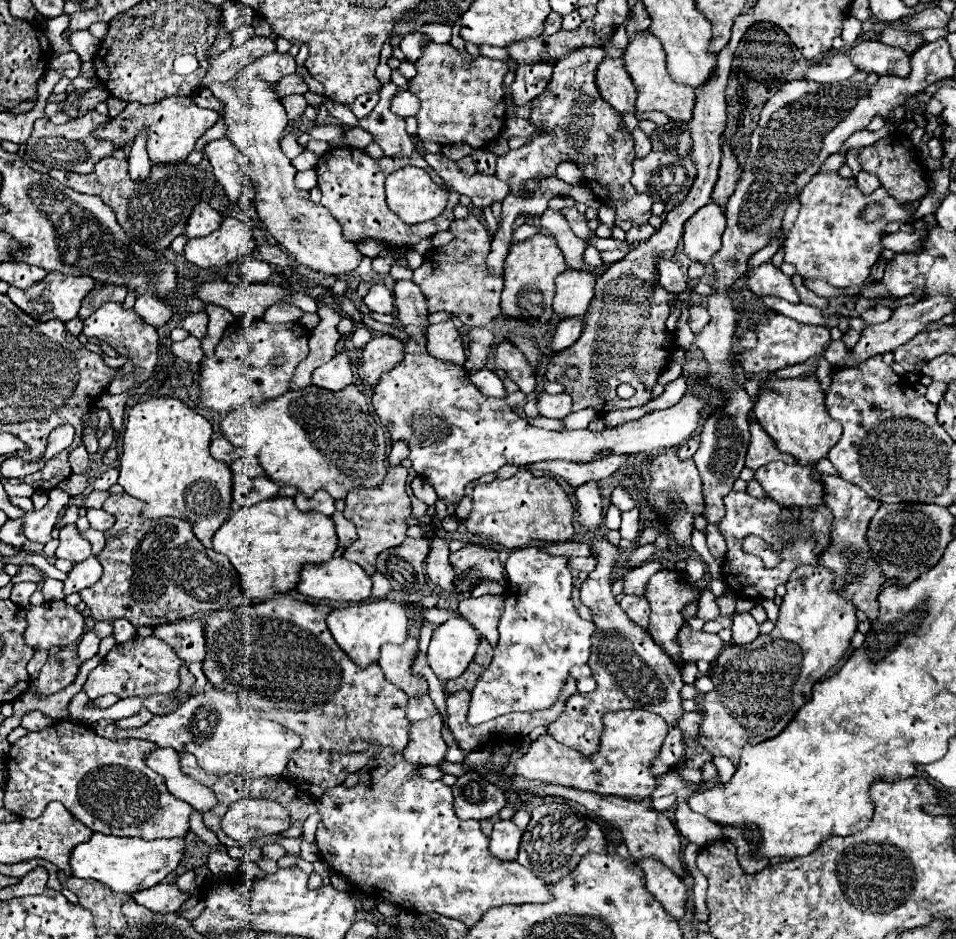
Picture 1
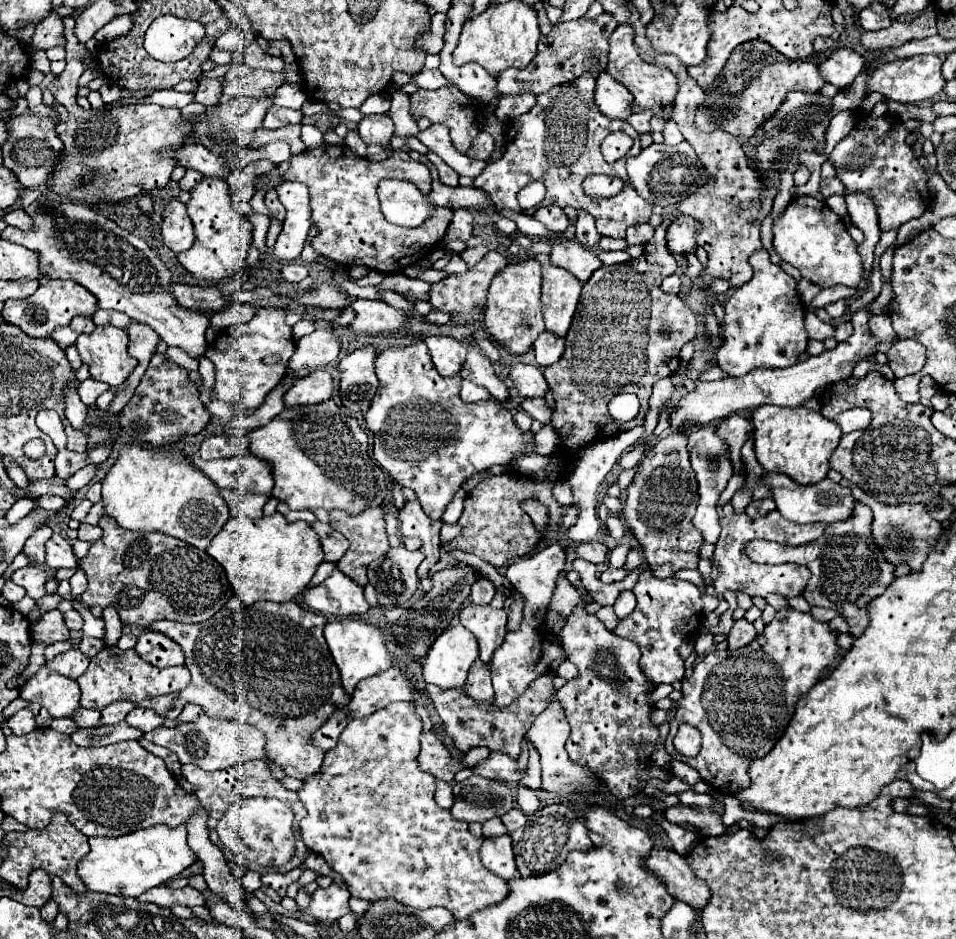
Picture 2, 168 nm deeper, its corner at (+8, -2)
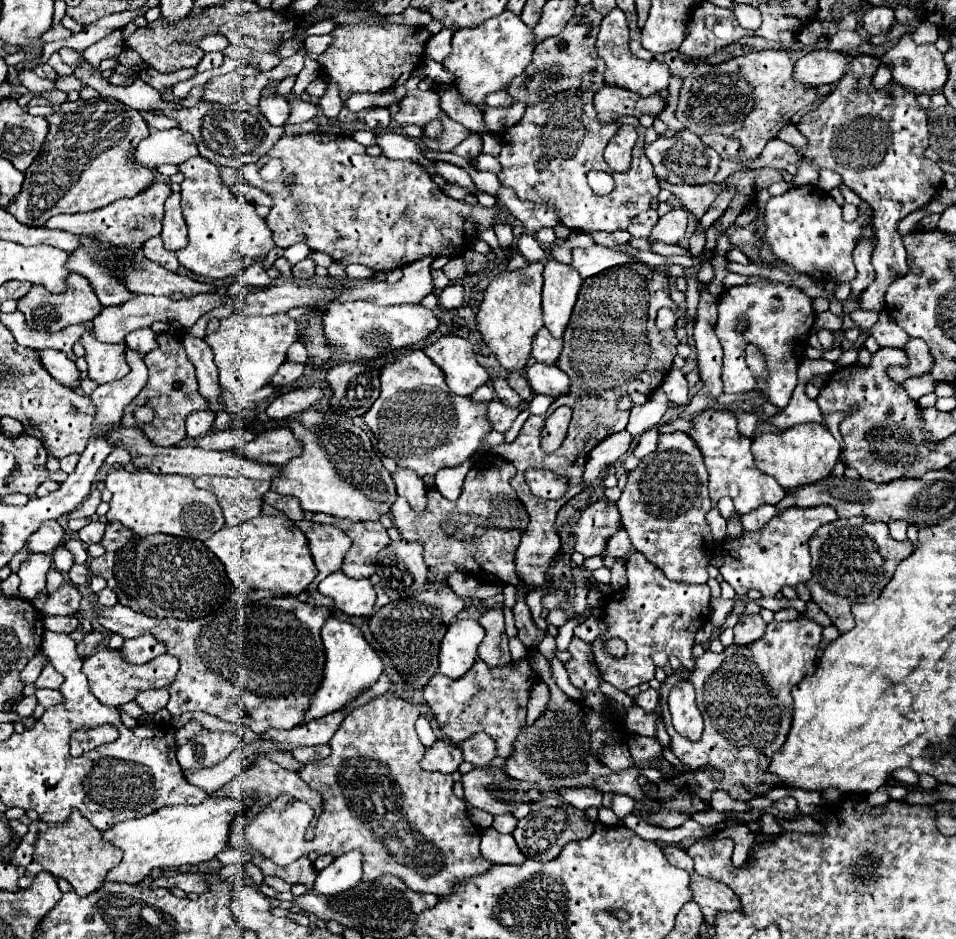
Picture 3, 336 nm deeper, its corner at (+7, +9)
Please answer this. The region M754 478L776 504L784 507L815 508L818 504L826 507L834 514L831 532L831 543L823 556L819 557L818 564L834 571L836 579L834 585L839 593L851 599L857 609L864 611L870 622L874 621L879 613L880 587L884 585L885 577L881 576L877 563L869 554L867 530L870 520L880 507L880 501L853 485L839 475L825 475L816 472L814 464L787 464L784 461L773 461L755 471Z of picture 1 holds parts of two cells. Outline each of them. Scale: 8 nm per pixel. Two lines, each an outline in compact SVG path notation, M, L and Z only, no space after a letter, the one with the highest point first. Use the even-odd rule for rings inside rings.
M773 461L755 471L754 478L765 491L765 496L770 497L776 504L784 507L815 508L823 504L823 486L813 478L813 471L801 464L787 464L784 461Z
M806 464L813 471L813 478L821 482L823 486L823 504L834 514L834 522L831 532L831 543L823 556L819 557L818 564L826 569L834 571L836 579L834 585L839 593L851 599L857 609L864 611L870 622L874 621L879 613L880 587L884 585L885 577L881 576L877 563L869 554L867 542L867 530L870 520L880 507L880 501L853 485L839 475L825 475L816 472L814 464Z

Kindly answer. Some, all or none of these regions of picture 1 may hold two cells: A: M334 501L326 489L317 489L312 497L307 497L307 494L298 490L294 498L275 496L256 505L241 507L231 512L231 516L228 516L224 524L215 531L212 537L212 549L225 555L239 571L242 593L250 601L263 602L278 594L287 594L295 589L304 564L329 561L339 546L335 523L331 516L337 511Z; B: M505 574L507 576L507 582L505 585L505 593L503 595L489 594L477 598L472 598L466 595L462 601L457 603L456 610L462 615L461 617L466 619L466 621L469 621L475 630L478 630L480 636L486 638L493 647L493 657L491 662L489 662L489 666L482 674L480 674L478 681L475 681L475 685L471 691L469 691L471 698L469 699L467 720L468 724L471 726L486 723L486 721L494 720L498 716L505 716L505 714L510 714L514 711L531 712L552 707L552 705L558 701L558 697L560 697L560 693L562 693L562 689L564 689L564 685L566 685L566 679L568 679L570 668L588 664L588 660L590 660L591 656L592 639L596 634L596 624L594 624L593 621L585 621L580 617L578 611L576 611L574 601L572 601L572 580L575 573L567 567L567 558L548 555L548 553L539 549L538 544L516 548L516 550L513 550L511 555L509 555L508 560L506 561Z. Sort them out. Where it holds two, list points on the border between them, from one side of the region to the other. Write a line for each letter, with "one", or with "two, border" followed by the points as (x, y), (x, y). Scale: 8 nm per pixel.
A: two, border (294, 498), (294, 505), (299, 510), (316, 510), (330, 516)
B: two, border (503, 595), (503, 610), (500, 613), (496, 627), (498, 640), (493, 647)

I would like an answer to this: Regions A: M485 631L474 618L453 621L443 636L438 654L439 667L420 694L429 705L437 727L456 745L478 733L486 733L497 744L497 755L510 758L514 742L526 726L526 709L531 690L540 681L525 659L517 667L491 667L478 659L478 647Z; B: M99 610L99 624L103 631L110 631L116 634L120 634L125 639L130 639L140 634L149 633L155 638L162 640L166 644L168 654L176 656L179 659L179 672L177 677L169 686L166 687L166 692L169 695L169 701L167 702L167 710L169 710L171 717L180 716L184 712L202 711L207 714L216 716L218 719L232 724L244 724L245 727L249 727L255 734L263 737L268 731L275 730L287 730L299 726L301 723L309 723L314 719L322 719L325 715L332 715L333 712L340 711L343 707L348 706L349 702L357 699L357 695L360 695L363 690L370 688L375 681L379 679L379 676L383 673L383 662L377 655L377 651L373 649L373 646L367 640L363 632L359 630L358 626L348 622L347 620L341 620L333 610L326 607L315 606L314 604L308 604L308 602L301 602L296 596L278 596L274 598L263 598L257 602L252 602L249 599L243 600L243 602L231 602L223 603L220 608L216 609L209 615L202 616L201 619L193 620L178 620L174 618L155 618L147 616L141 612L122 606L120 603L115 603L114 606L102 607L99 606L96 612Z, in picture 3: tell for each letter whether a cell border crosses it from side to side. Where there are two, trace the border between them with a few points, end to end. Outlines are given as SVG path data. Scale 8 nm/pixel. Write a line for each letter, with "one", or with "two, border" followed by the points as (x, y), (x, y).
A: two, border (477, 658), (467, 671), (459, 677), (451, 678), (437, 673)
B: two, border (333, 612), (320, 630), (324, 669), (303, 721)

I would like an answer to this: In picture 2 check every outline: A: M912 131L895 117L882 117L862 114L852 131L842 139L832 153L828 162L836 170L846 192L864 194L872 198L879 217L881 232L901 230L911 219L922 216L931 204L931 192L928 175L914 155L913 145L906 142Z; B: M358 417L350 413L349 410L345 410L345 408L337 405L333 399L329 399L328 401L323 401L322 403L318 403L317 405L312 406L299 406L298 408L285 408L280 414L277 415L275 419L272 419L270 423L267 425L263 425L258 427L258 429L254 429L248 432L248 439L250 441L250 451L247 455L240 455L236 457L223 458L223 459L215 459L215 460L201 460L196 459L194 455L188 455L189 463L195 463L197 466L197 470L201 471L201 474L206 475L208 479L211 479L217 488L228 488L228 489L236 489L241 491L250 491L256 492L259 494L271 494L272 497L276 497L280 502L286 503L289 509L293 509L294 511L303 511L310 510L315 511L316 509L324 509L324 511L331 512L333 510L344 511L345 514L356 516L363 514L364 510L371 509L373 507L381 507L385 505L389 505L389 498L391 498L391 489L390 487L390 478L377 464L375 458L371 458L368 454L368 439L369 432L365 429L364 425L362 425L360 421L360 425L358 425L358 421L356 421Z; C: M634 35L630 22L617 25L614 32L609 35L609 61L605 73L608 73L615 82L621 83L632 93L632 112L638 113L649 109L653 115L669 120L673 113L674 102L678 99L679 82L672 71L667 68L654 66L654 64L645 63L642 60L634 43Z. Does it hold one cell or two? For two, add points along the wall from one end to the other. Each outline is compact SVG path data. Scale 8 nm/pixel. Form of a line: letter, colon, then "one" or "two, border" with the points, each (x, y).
A: one
B: two, border (248, 452), (258, 455), (271, 465), (273, 480), (271, 493)
C: one

